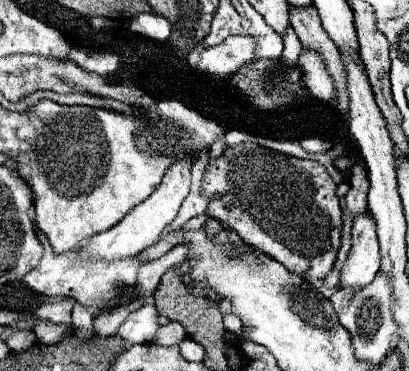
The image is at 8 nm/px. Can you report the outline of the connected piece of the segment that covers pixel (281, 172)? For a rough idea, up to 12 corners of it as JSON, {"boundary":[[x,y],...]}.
{"boundary":[[238,143],[208,161],[208,217],[312,285],[342,221],[320,163]]}

